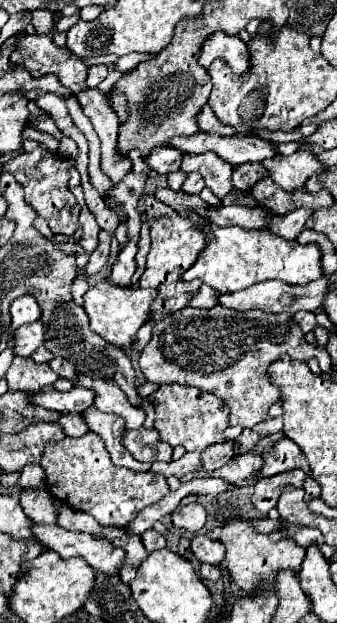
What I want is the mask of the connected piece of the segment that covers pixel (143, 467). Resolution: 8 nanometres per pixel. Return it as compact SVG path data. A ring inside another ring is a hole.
M94 405L92 409L86 409L82 413L82 419L86 421L88 429L98 433L108 447L108 453L112 457L112 463L118 467L126 467L132 471L148 471L152 463L142 463L136 461L122 445L122 435L124 435L124 419L122 417L108 417L106 413L100 413Z

